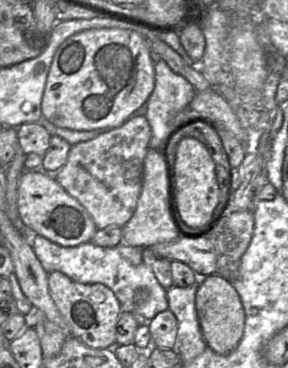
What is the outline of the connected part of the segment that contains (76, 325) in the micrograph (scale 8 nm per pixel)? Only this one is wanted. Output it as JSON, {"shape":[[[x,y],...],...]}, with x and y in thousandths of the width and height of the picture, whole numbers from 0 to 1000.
{"shape":[[[205,736],[167,742],[167,774],[174,802],[236,878],[250,913],[323,948],[392,948],[406,940],[403,889],[424,840],[385,785],[351,769],[260,766]]]}

